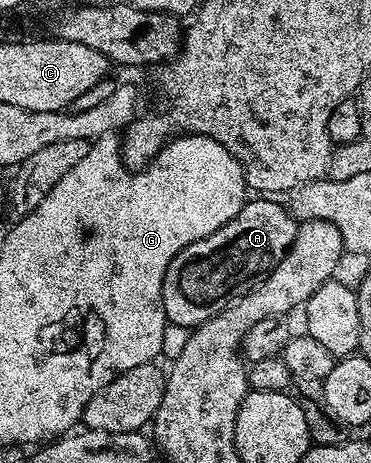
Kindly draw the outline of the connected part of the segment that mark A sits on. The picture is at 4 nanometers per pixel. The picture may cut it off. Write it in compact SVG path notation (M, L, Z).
M252 197L244 204L244 208L233 219L226 221L214 233L186 245L170 261L166 269L166 277L162 281L162 305L169 323L182 325L189 329L195 329L214 317L230 301L234 301L243 295L249 287L253 286L265 273L272 270L277 263L282 261L284 253L290 249L290 245L296 236L298 220L283 202L275 203L272 197Z

